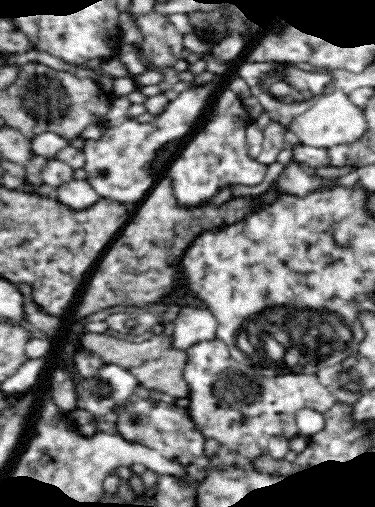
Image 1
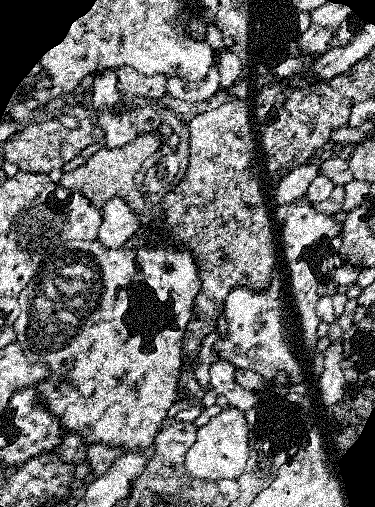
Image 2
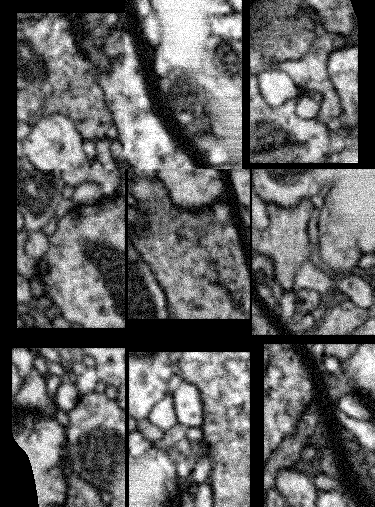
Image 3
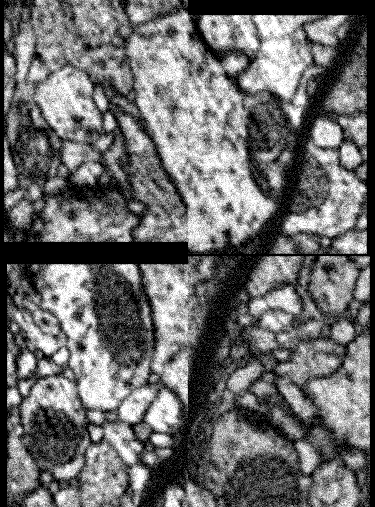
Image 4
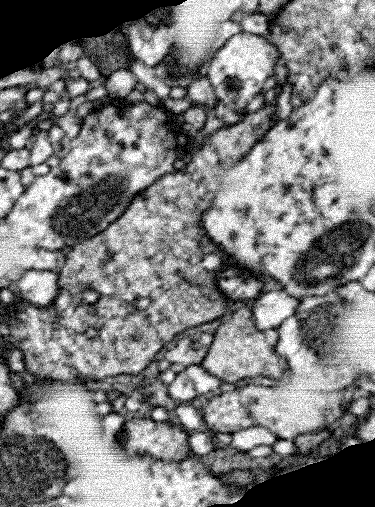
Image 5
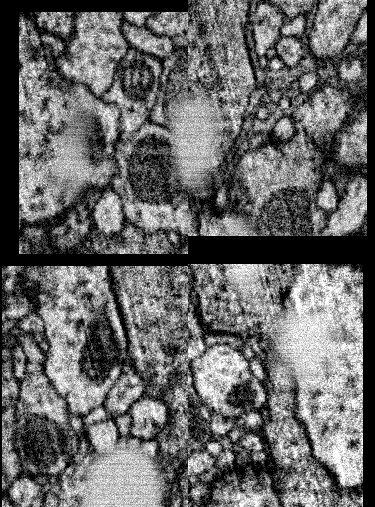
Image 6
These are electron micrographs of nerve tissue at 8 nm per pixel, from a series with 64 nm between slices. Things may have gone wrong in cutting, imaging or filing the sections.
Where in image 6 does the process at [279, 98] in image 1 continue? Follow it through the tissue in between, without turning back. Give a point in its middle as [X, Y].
[191, 416]

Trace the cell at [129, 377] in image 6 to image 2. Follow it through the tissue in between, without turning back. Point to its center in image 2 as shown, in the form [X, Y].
[319, 190]

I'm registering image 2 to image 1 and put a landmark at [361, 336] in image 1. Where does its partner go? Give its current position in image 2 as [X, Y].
[25, 354]

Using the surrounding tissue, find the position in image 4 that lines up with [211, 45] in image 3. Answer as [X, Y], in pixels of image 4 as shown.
[312, 76]

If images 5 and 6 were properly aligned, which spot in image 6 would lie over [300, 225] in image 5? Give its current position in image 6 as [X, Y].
[50, 154]

